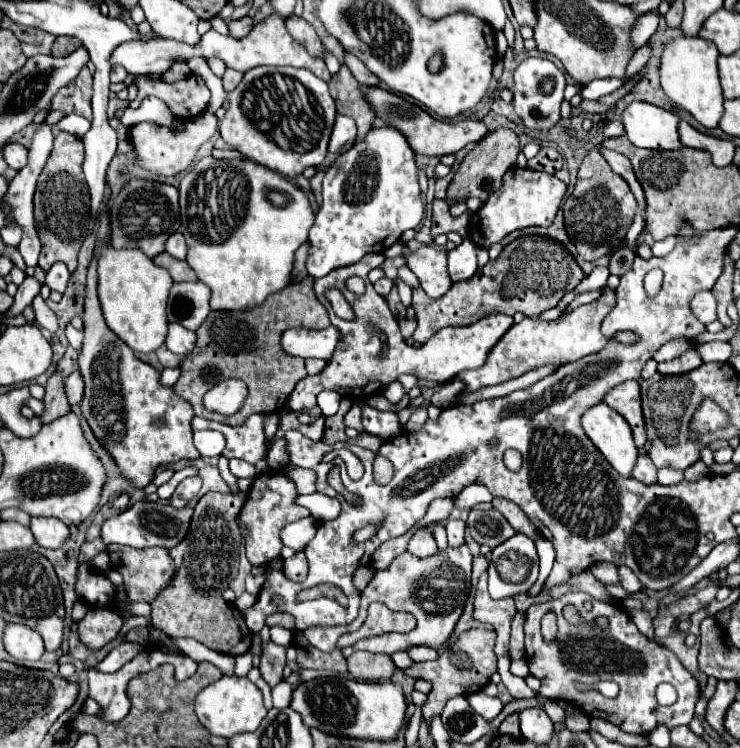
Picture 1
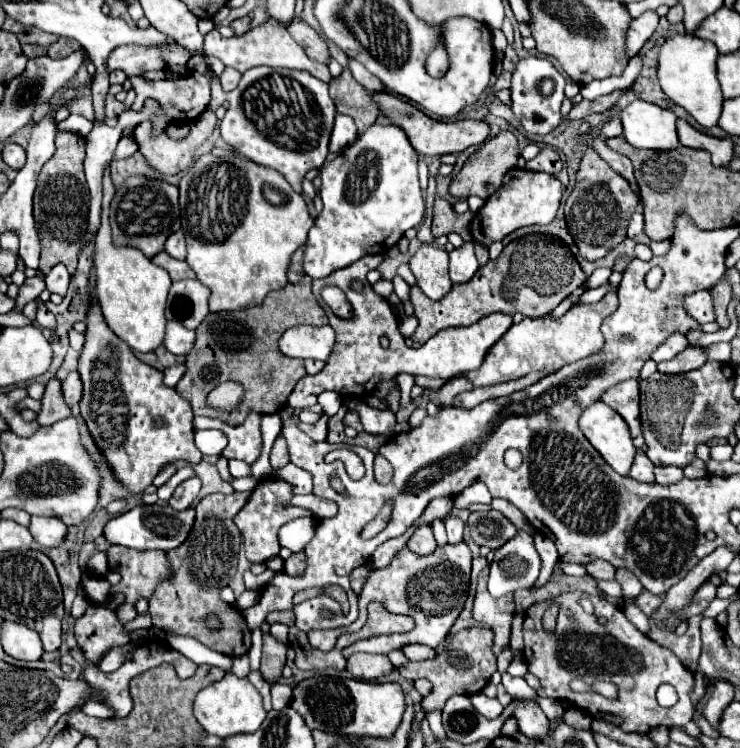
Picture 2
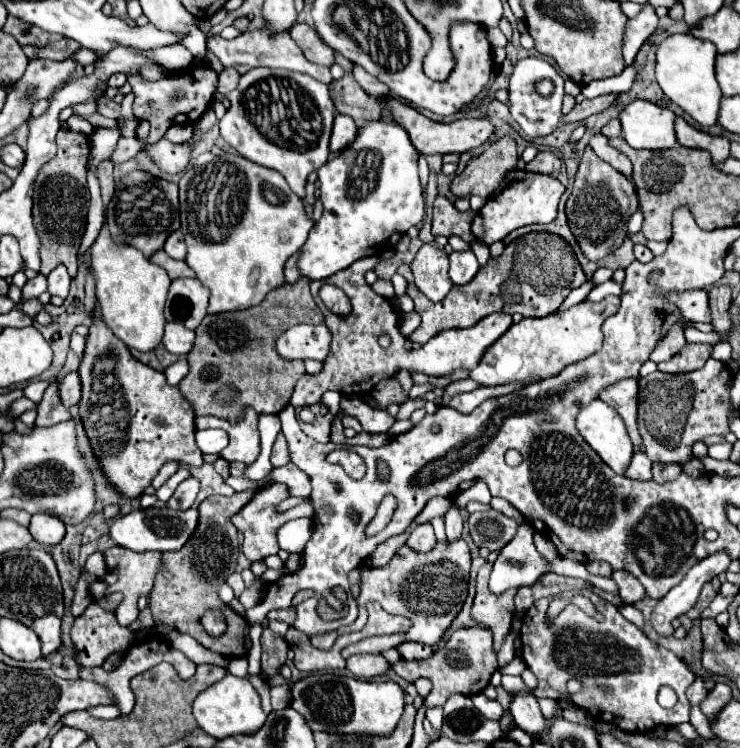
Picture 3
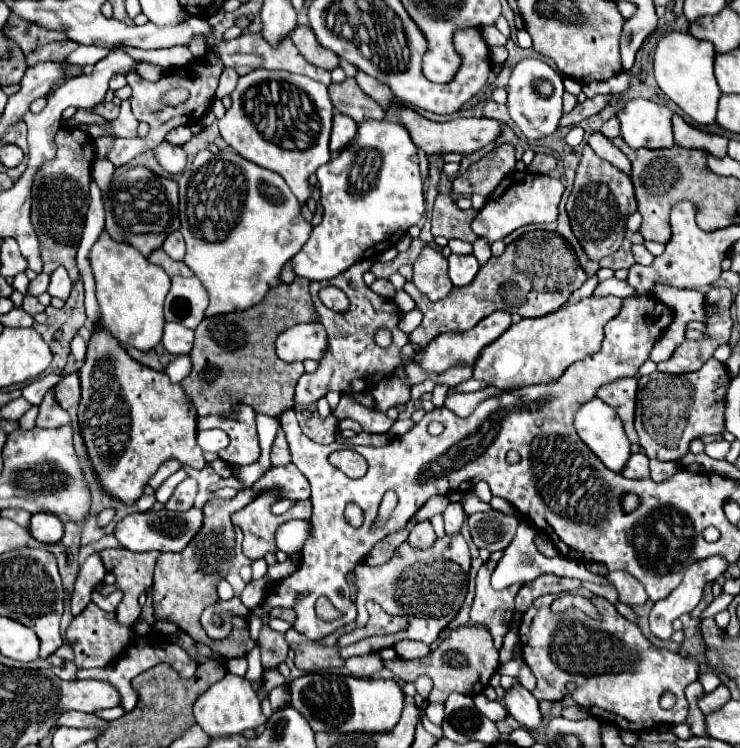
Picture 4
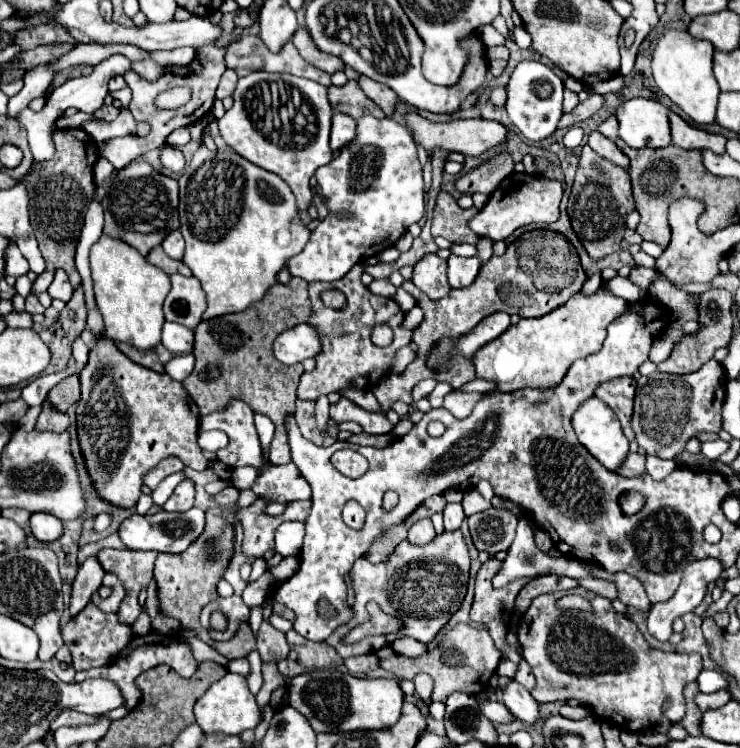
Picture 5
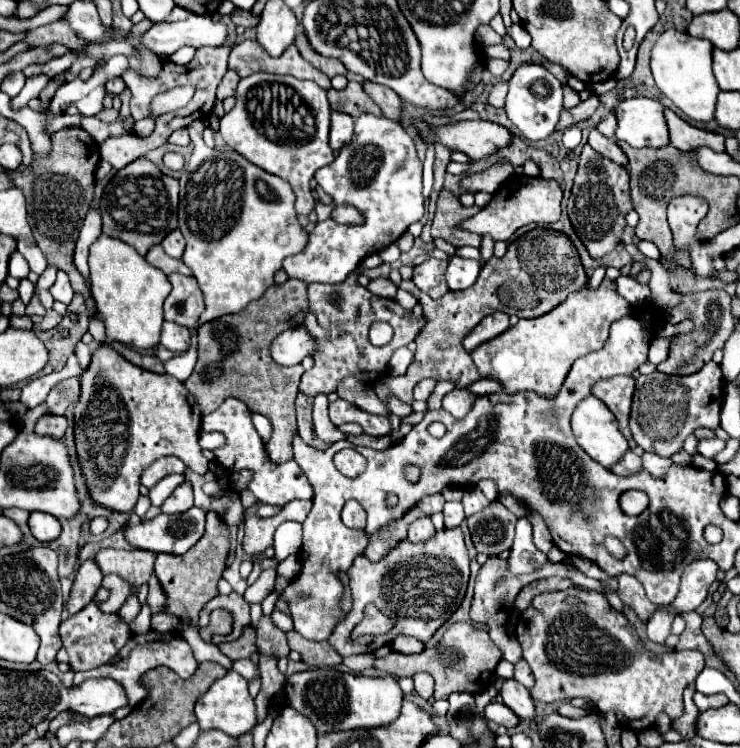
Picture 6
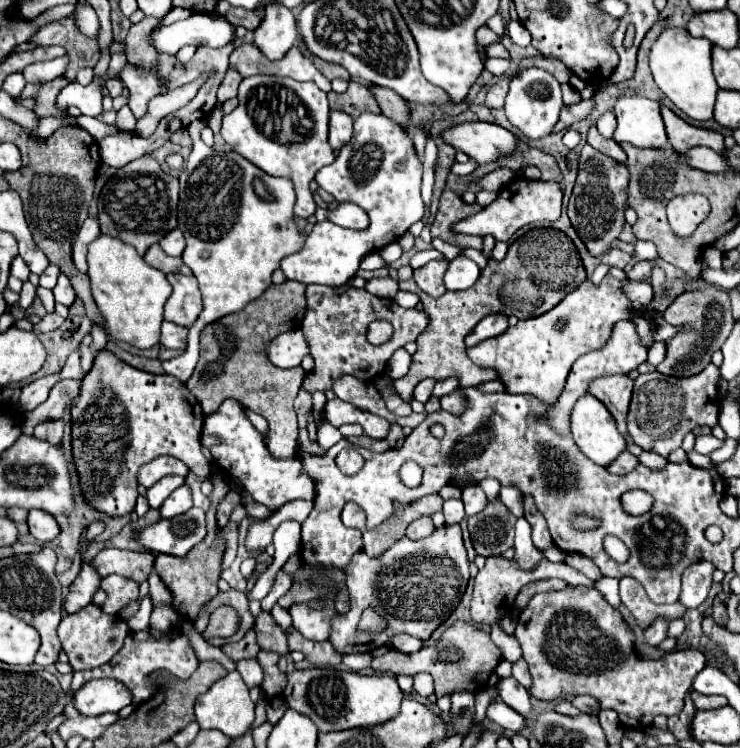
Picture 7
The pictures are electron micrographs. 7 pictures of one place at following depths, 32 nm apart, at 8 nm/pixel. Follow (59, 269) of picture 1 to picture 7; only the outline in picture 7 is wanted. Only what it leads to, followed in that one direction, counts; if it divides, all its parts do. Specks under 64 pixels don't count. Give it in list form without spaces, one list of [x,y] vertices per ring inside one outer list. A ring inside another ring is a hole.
[[[58,276],[58,282],[56,282],[56,286],[52,288],[52,292],[54,292],[54,298],[56,298],[56,302],[60,302],[60,304],[64,304],[64,306],[70,306],[72,302],[74,302],[74,298],[76,298],[76,294],[74,294],[74,290],[72,290],[72,286],[70,286],[70,280],[68,280],[68,276]]]

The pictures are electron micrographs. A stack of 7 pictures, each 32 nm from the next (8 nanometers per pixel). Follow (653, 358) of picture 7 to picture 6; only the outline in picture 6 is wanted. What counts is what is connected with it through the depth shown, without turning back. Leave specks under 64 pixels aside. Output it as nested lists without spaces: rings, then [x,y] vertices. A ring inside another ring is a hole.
[[[670,336],[670,338],[654,338],[652,344],[650,344],[650,356],[648,360],[652,364],[660,364],[668,358],[668,352],[670,352],[670,342],[674,340],[676,336]]]

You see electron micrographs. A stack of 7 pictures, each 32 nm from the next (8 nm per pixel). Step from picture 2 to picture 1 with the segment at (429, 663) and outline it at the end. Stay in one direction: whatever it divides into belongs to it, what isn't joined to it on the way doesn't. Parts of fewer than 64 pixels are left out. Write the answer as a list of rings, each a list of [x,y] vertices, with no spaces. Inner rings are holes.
[[[476,628],[464,632],[456,642],[452,642],[448,648],[444,648],[434,662],[416,662],[412,668],[408,668],[408,674],[414,674],[416,678],[424,678],[432,684],[432,690],[428,694],[428,702],[422,706],[424,720],[430,728],[430,722],[434,716],[440,716],[444,710],[444,704],[458,694],[472,694],[482,690],[488,682],[490,676],[498,670],[498,656],[494,654],[494,644],[496,644],[496,632],[486,630],[486,628]]]

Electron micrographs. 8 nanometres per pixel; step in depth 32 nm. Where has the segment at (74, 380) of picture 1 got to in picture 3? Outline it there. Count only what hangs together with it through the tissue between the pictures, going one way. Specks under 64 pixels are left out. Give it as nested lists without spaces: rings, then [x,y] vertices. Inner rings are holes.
[[[70,372],[62,382],[60,382],[60,398],[64,402],[66,408],[74,406],[80,402],[80,394],[82,394],[82,384],[80,384],[80,376],[78,372]]]

